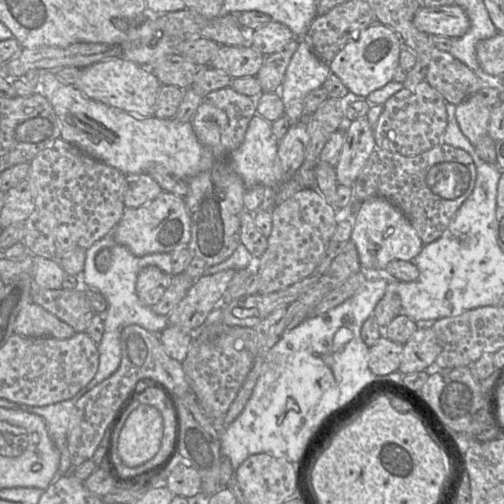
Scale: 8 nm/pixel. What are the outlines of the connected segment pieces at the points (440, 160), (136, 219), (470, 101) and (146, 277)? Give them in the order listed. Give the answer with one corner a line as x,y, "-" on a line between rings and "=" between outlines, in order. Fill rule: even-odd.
440,143
416,156
403,156
376,148
352,185
352,201
364,202
370,197
387,199
404,214
425,245
436,241
443,234
460,206
471,195
476,177
473,157
465,150
448,144
=
165,191
142,206
126,208
114,234
114,240
136,256
171,253
187,245
190,237
191,219
184,197
=
471,95
456,106
455,116
462,133
476,146
482,136
487,134
492,107
481,103
=
156,266
144,267
138,274
136,292
141,302
155,305
171,283
172,273
166,273

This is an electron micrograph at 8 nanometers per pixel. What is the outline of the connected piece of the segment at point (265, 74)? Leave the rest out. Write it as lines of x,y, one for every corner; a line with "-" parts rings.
294,39
286,45
281,51
266,56
261,68
255,75
262,93
277,92
279,90
287,66
297,50
301,39

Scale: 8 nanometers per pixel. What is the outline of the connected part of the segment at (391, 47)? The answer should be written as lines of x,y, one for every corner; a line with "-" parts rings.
375,22
348,42
328,62
330,71
342,81
352,98
366,98
393,80
395,70
399,67
401,45
402,39
394,30

